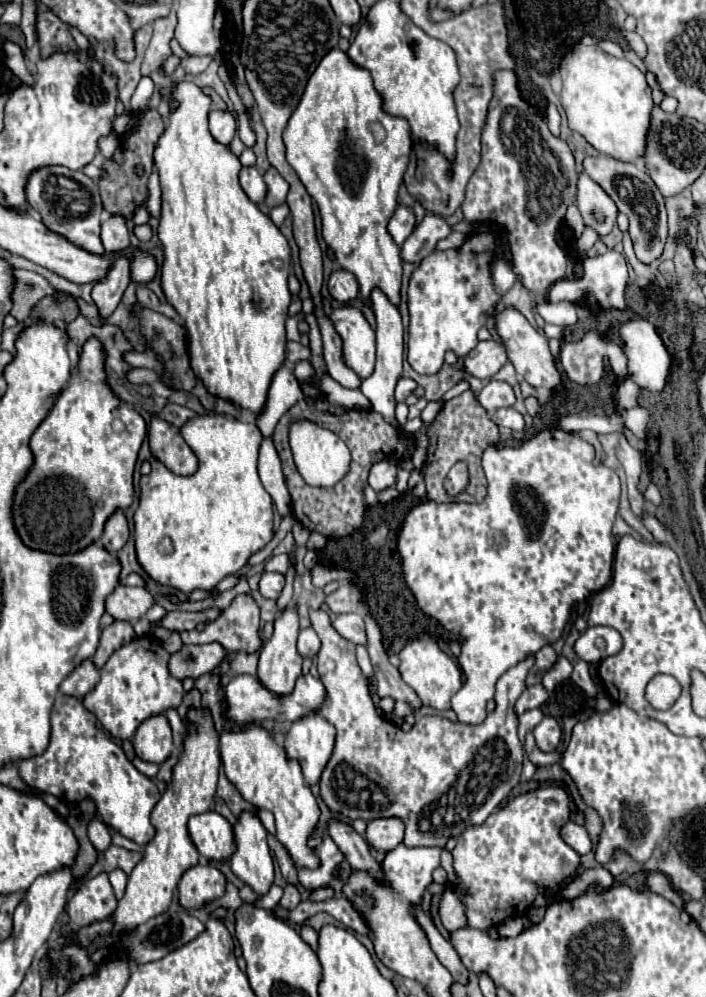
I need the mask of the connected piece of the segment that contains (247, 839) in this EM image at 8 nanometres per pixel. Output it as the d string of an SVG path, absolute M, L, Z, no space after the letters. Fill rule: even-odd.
M256 811L242 813L234 825L234 835L238 851L230 859L232 871L262 897L274 883L274 863L266 843L266 829L258 821Z

